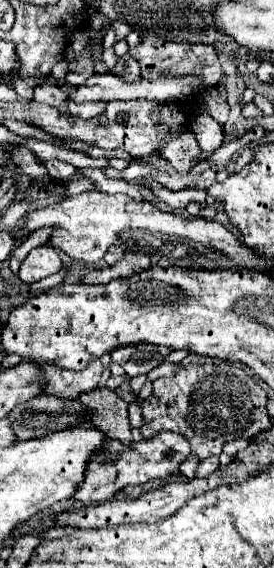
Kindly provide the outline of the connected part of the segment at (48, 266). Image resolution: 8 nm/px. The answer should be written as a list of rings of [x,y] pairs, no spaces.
[[[37,247],[21,263],[19,279],[31,285],[31,283],[35,283],[39,279],[45,279],[45,277],[49,277],[53,273],[59,273],[61,269],[63,269],[61,255],[53,247]]]

